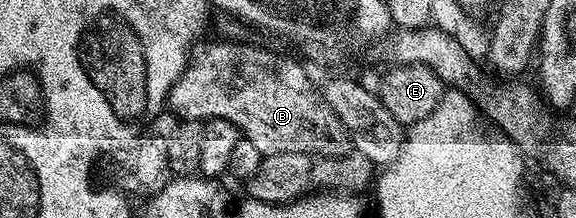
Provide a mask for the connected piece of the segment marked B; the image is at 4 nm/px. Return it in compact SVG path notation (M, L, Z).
M215 39L209 45L201 44L188 58L188 64L184 67L184 73L180 76L180 80L174 83L174 87L168 93L166 102L167 108L175 113L177 118L187 119L189 121L205 122L214 119L226 119L230 123L234 123L234 127L238 127L241 131L243 140L254 143L254 147L258 147L258 151L264 157L270 155L278 155L279 153L311 153L317 157L344 157L350 149L350 134L344 125L338 119L338 115L334 115L334 111L324 102L323 96L312 86L312 81L308 78L308 73L295 61L292 57L283 57L280 53L271 53L268 49L259 49L253 43L241 43L239 41L230 41L227 39Z

